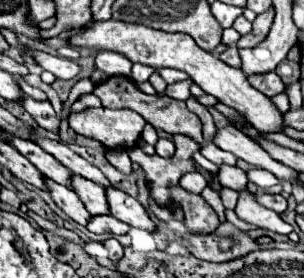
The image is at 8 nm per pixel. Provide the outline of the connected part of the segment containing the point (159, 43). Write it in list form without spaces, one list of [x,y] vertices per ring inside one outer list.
[[[104,20],[104,22],[90,22],[90,26],[80,28],[76,34],[70,36],[68,40],[70,46],[78,48],[94,48],[98,52],[108,50],[108,52],[118,52],[126,56],[130,62],[146,64],[152,68],[176,68],[184,70],[206,94],[216,96],[220,102],[236,108],[240,114],[246,116],[246,120],[260,132],[280,132],[284,126],[280,110],[270,102],[268,96],[252,88],[240,68],[232,68],[224,64],[218,56],[212,52],[204,52],[188,34],[176,32],[162,32],[154,30],[142,24],[128,24],[128,22],[116,22],[116,20]]]

